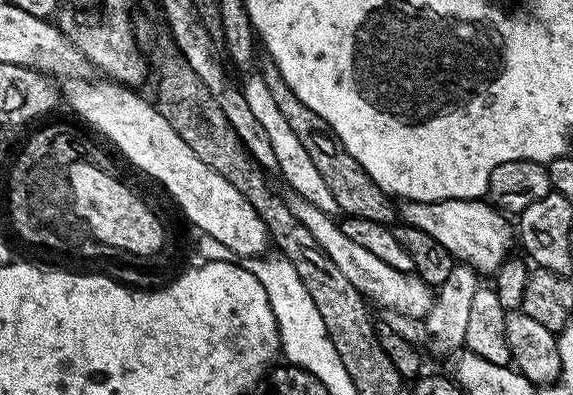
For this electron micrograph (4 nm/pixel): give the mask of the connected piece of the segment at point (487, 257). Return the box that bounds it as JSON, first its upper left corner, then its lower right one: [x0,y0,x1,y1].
[396,199,512,274]

